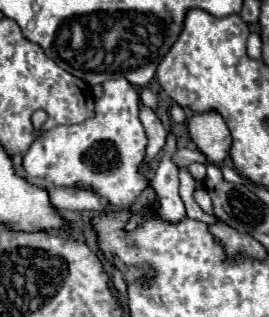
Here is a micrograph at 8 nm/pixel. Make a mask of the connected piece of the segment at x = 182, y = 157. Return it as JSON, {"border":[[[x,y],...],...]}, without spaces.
{"border":[[[180,147],[176,149],[176,153],[172,155],[172,161],[176,165],[188,165],[188,163],[206,163],[204,155],[198,149],[190,149],[190,147]]]}

